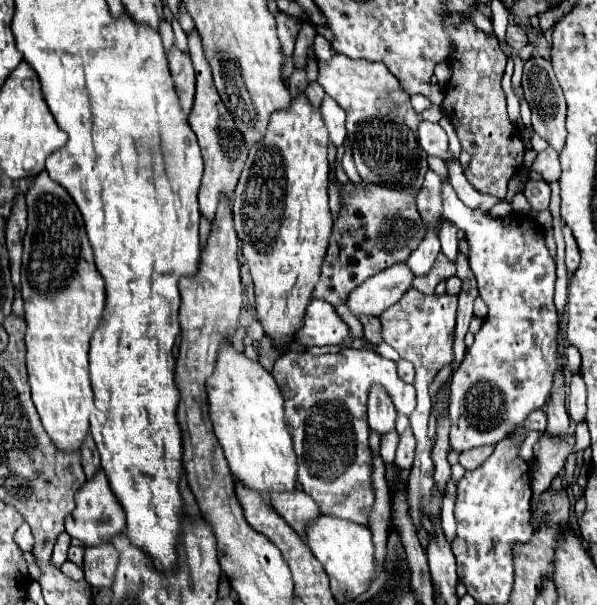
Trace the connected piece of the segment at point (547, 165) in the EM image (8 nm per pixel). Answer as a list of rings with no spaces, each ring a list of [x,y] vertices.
[[[549,146],[547,150],[539,152],[537,158],[533,160],[533,170],[543,176],[545,182],[559,180],[561,176],[561,166],[559,166],[559,154]]]

